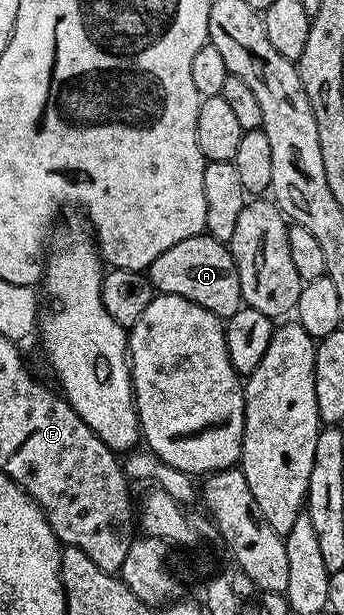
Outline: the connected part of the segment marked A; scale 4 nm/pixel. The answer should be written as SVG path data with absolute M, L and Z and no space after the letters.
M208 232L196 234L187 240L179 240L179 244L175 244L175 248L167 248L167 252L163 252L163 256L155 256L147 273L149 283L153 285L157 294L183 296L187 300L207 308L212 314L218 315L222 319L228 320L231 316L235 316L235 312L239 312L243 305L239 288L239 272L233 254L226 243L215 240Z

